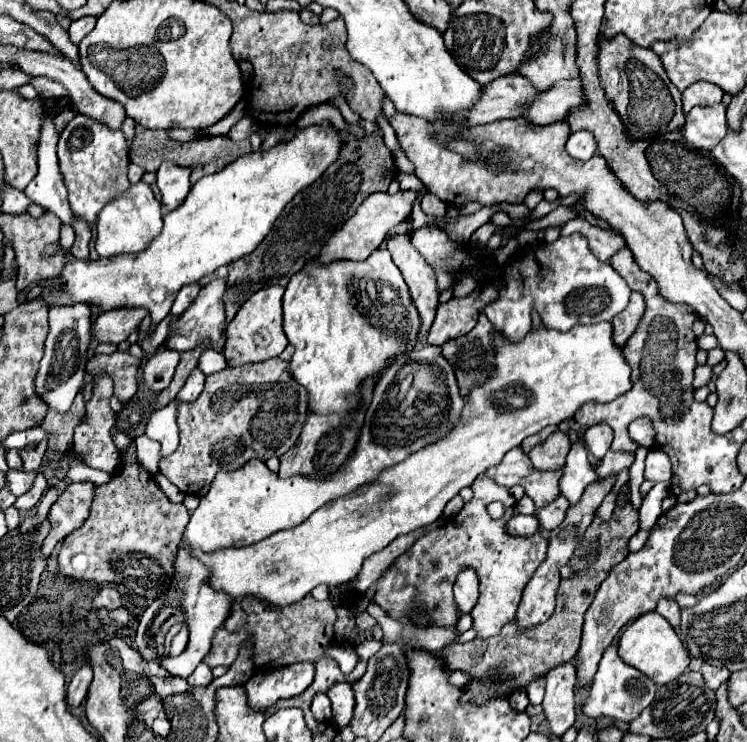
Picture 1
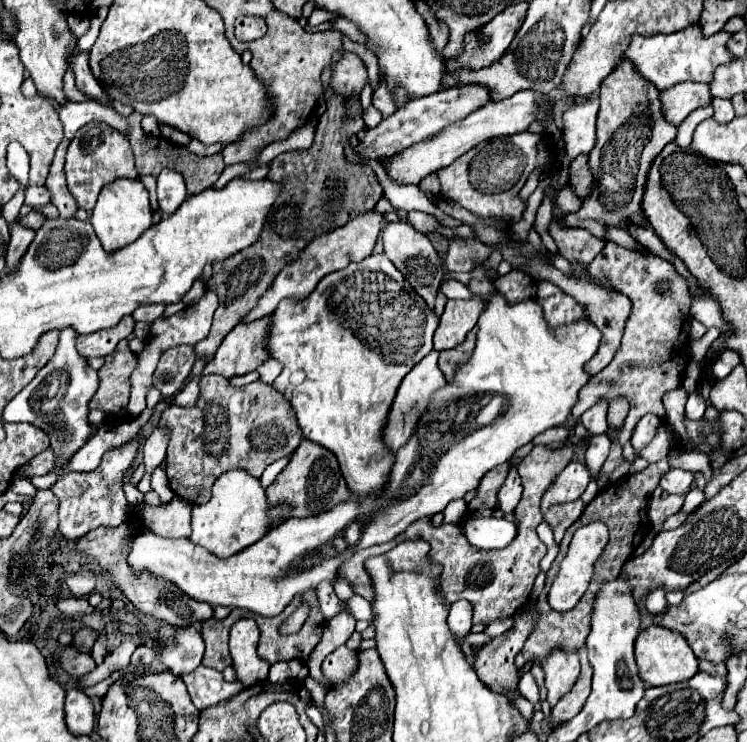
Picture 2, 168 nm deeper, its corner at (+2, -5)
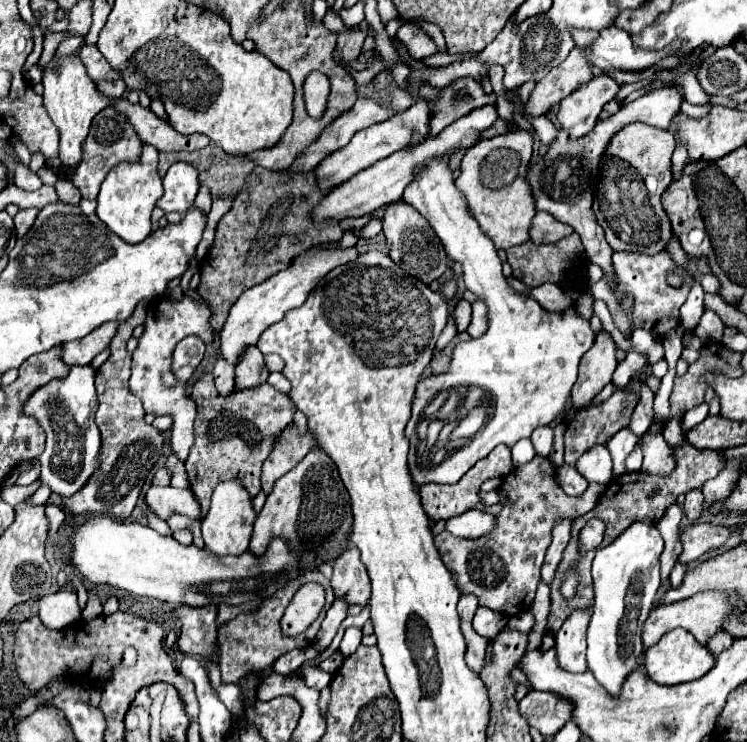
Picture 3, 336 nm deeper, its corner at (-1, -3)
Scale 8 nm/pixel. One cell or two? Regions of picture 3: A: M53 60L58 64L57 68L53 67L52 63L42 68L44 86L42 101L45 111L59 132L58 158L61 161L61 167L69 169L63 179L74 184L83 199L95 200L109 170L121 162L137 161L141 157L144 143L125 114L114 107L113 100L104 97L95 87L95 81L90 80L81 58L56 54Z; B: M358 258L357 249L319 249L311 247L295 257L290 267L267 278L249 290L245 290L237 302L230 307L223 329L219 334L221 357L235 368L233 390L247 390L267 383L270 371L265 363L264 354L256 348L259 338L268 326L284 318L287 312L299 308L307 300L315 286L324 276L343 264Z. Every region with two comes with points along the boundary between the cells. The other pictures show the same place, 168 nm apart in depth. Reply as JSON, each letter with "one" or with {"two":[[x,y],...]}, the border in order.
{"A":{"two":[[112,105],[105,106],[92,118],[82,146],[82,159],[73,172],[73,183]]},"B":{"two":[[255,346],[251,345],[242,354],[234,367]]}}

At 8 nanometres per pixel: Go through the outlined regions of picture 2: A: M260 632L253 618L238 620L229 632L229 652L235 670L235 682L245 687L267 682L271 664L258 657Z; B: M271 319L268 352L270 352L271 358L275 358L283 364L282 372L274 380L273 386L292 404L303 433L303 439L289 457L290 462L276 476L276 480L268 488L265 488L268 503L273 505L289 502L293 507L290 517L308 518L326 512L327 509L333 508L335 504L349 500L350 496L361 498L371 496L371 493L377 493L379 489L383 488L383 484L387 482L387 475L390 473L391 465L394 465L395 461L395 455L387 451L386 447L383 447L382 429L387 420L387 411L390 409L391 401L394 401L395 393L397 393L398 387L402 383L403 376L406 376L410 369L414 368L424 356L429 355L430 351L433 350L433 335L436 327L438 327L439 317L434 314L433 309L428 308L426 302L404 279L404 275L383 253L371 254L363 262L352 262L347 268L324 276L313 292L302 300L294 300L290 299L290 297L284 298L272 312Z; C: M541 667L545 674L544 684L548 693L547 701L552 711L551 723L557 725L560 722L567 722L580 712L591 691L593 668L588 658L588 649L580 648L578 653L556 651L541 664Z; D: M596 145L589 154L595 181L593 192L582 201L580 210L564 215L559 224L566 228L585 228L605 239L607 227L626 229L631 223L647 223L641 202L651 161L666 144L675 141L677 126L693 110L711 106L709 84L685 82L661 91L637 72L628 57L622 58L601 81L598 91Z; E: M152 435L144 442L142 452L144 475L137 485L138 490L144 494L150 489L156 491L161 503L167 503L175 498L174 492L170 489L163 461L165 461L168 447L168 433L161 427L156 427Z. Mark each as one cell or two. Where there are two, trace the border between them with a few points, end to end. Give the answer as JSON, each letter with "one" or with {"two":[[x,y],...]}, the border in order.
{"A":"one","B":{"two":[[303,438],[306,437],[320,443],[335,456],[342,477],[353,495]]},"C":{"two":[[577,653],[580,665],[577,679],[573,686],[551,707]]},"D":{"two":[[663,91],[660,99],[663,102],[664,115],[676,127]]},"E":{"two":[[161,464],[150,475],[151,488]]}}

